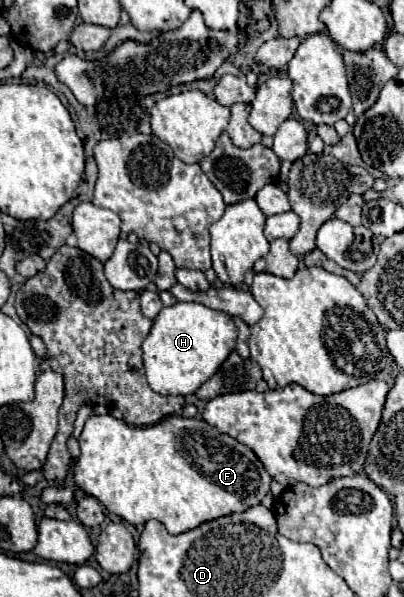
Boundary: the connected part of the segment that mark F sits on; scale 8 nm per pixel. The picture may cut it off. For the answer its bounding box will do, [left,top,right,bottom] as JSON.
[74,414,272,534]

